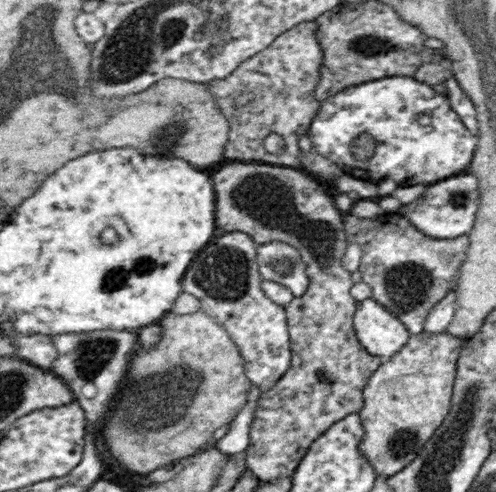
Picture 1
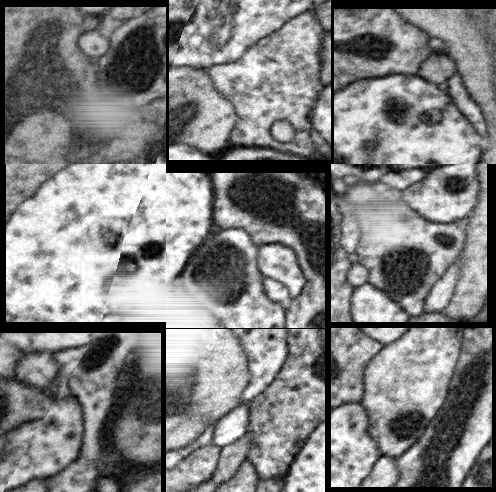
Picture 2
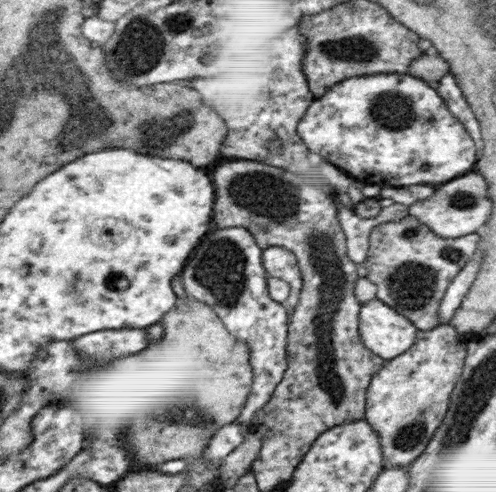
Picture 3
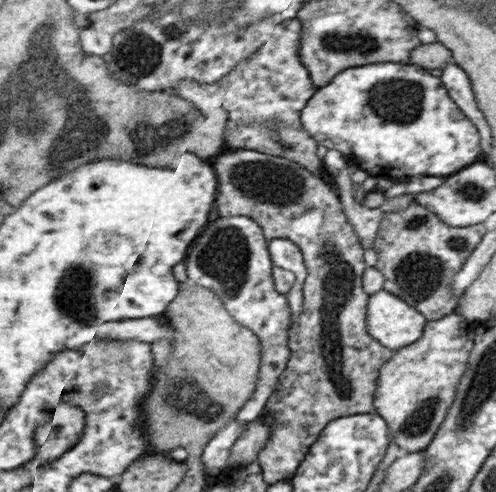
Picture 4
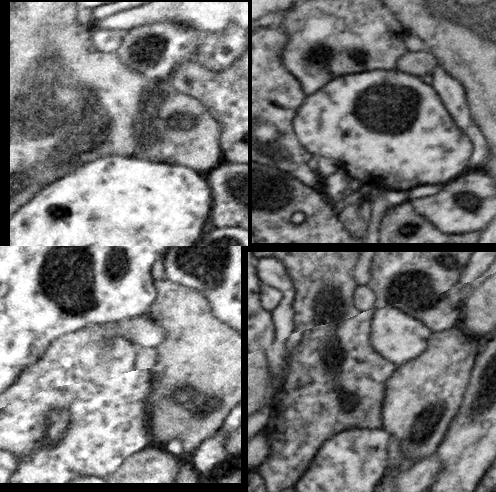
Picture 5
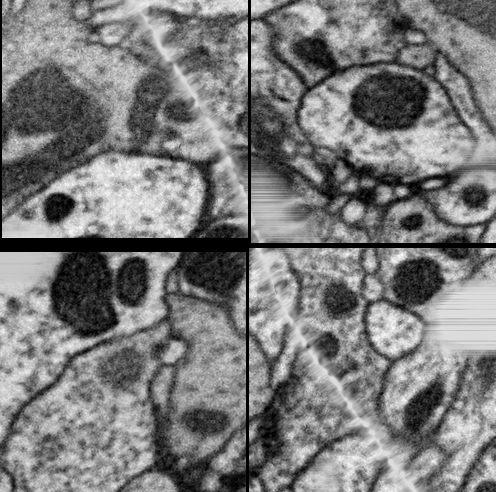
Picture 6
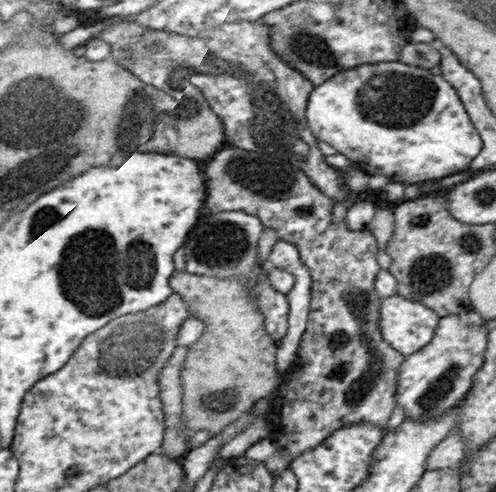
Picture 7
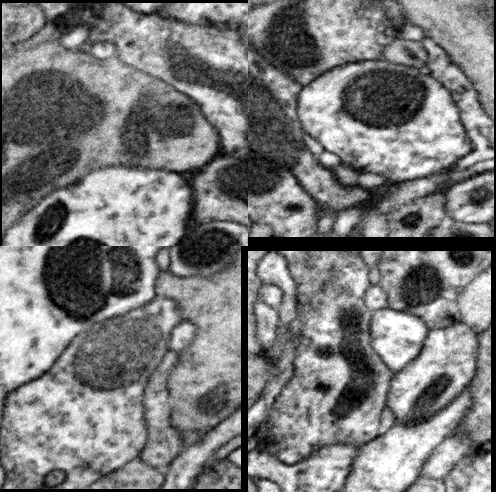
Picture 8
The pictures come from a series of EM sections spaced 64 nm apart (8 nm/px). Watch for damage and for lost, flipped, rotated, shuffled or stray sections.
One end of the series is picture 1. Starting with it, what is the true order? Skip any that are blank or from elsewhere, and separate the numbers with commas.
1, 2, 3, 4, 5, 6, 7, 8

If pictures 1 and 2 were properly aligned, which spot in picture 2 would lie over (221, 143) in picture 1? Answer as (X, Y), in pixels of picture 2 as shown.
(229, 129)

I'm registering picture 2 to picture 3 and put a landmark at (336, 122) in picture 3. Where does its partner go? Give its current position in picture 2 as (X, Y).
(343, 121)

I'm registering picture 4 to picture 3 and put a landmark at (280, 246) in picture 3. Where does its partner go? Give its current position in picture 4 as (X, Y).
(285, 236)

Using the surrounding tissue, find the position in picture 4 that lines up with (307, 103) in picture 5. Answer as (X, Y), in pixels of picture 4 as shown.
(315, 94)

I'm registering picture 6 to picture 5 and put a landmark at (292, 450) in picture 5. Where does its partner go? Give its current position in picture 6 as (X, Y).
(289, 453)

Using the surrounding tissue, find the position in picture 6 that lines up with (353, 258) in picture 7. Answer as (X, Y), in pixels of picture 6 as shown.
(343, 263)

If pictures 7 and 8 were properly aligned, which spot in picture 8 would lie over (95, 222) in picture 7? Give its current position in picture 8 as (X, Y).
(89, 233)

